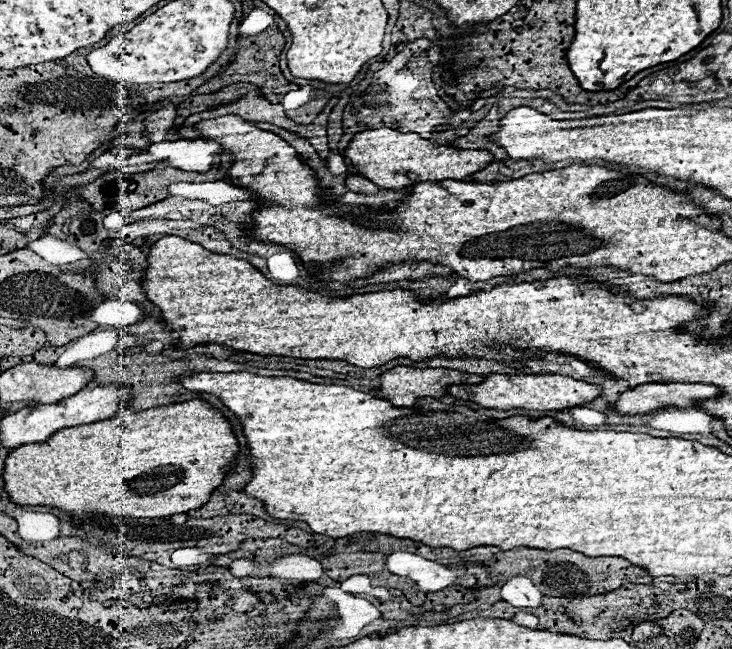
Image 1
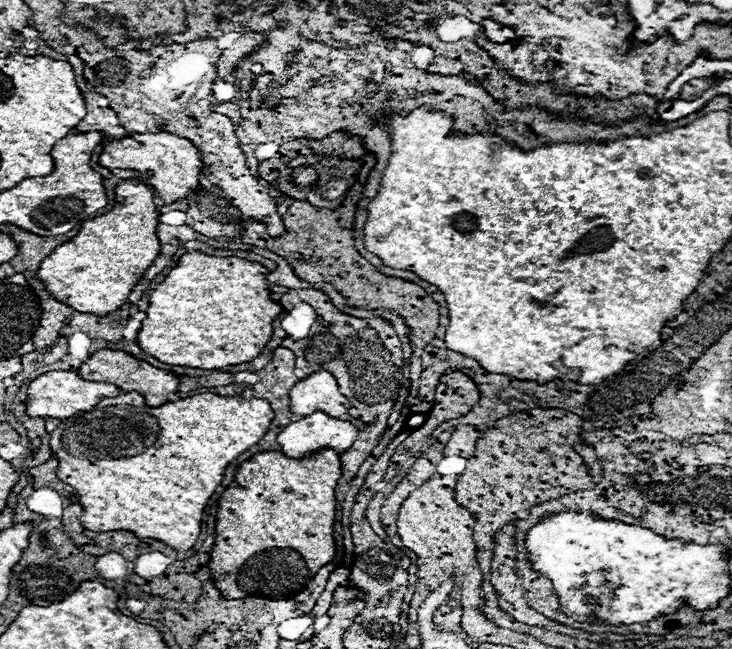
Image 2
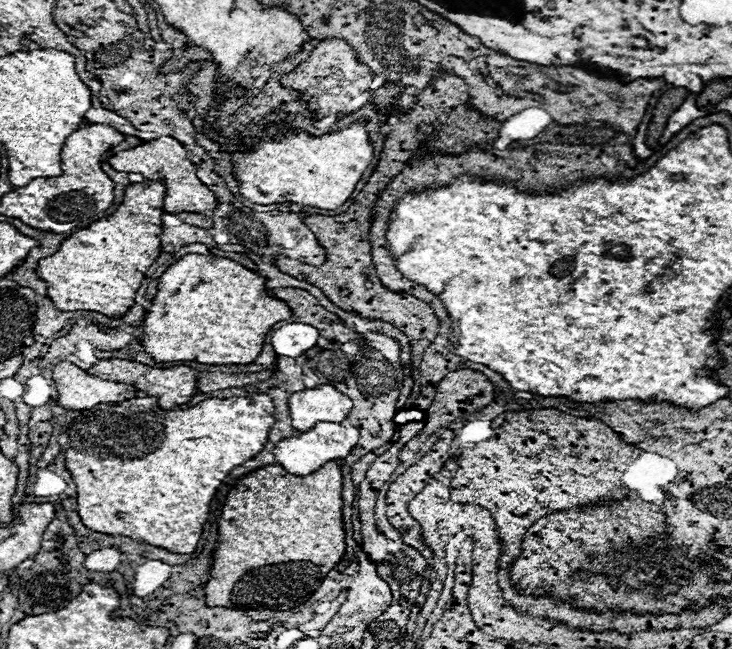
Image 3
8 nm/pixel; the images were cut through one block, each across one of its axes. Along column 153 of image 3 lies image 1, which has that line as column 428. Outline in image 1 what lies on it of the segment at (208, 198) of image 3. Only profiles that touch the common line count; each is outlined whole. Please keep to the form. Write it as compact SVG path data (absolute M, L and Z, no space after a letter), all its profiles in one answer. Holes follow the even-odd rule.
M370 128L358 132L348 148L344 158L354 166L358 174L368 178L380 188L390 188L396 192L406 192L418 182L424 180L466 180L474 172L486 168L492 162L492 154L486 150L458 150L450 146L440 146L430 140L420 138L414 132L400 132L392 128Z

